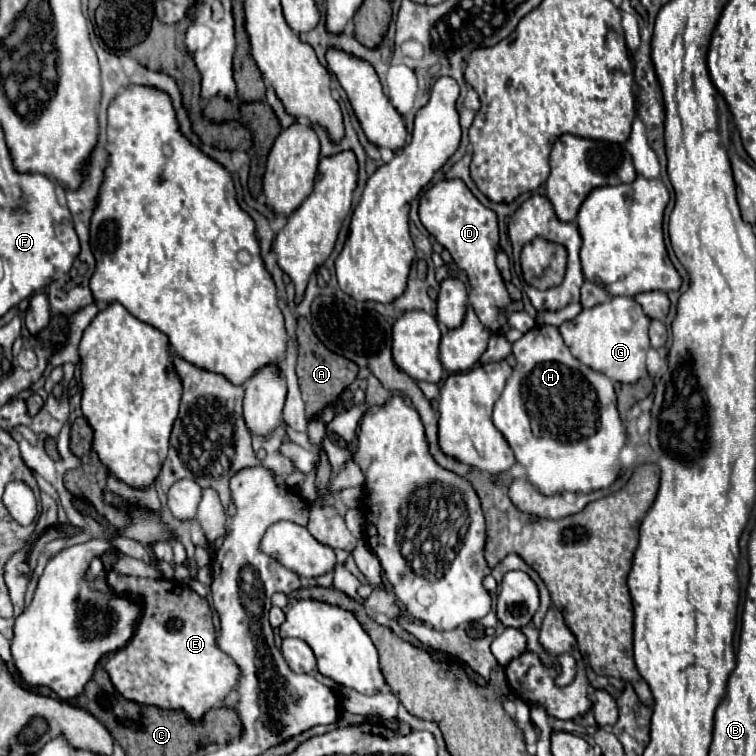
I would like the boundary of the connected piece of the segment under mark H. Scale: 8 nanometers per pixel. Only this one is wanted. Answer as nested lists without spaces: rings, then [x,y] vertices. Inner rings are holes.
[[[536,325],[526,331],[512,345],[512,353],[516,357],[516,367],[502,397],[494,405],[492,419],[510,443],[516,461],[526,467],[526,479],[530,479],[538,491],[546,491],[546,495],[562,491],[590,493],[610,487],[620,473],[620,449],[626,445],[626,431],[616,409],[612,381],[572,357],[558,327],[552,325]]]

